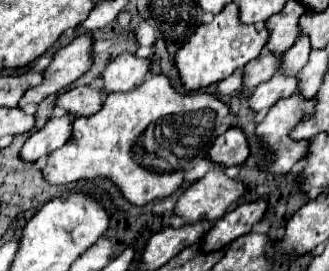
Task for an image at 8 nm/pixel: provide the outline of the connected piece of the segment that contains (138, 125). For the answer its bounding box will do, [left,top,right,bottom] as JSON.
[44,74,230,204]

